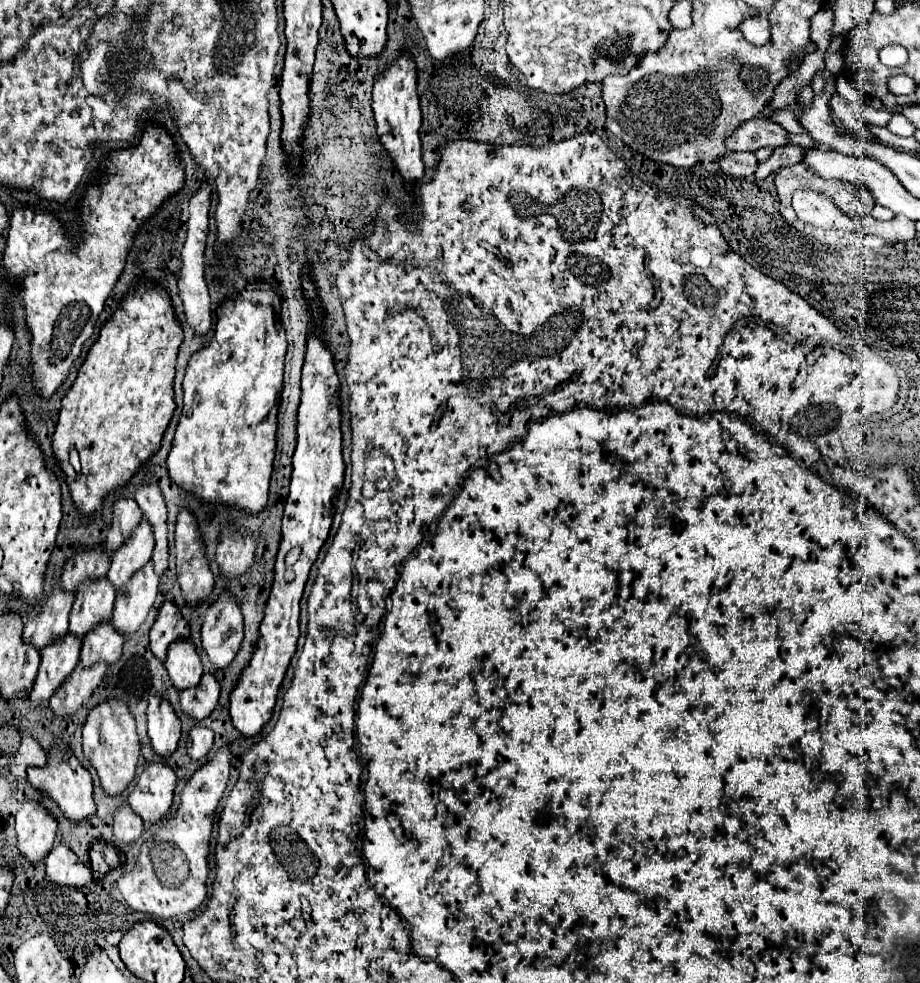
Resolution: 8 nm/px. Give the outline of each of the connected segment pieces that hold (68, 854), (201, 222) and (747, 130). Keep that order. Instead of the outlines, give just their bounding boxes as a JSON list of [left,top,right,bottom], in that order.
[[45,844,93,888],[179,184,211,336],[725,114,789,152]]

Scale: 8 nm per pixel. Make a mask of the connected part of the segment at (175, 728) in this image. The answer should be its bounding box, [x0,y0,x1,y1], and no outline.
[149,700,181,758]

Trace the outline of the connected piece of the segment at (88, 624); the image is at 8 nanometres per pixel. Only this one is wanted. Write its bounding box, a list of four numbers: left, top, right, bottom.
[69,580,115,640]

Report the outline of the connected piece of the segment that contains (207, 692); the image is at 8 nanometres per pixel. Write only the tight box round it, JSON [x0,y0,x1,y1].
[181,674,219,720]

